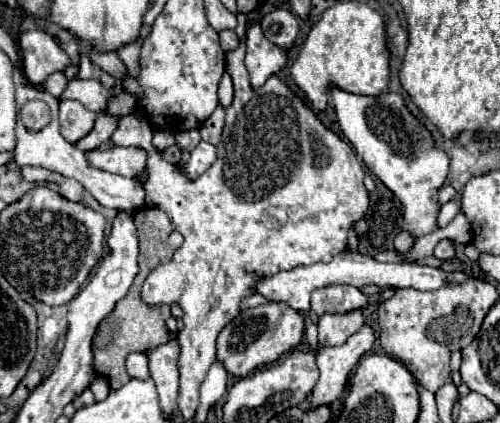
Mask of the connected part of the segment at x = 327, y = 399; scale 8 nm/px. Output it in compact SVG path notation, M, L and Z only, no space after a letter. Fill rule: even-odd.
M363 325L355 335L347 339L341 347L321 347L317 351L319 379L311 389L309 401L313 407L335 403L345 389L345 381L361 355L365 355L375 343L375 333L371 325Z

